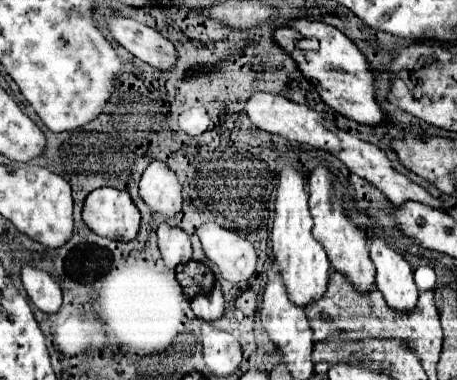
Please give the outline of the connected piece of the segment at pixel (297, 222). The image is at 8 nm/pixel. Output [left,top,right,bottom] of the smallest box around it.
[272,171,330,305]

